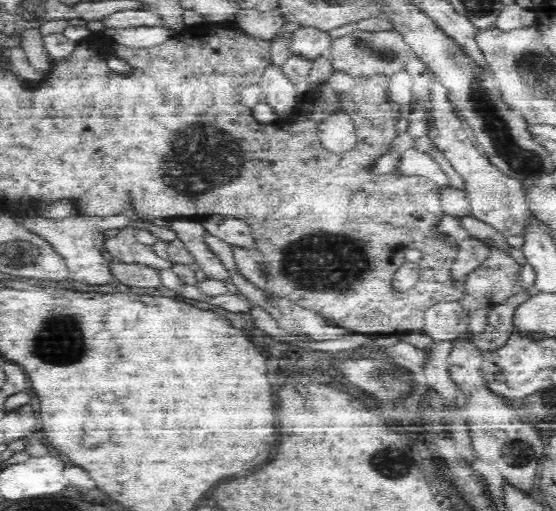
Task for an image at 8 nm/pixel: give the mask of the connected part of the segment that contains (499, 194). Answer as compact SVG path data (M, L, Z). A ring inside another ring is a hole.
M434 80L431 106L434 114L434 130L430 132L430 140L438 147L451 165L464 177L471 216L495 227L504 235L522 234L528 216L527 191L522 181L500 172L486 157L474 139L471 129L454 114L446 91Z

